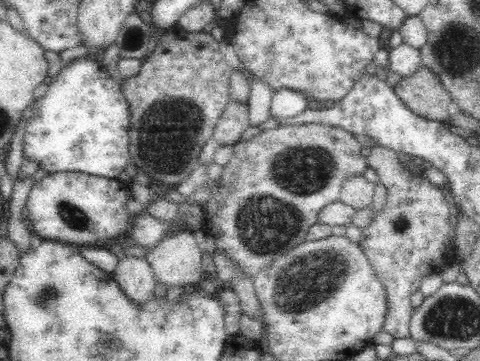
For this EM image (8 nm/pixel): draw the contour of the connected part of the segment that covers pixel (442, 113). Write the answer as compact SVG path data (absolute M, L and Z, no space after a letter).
M418 67L410 78L402 78L395 92L404 105L417 116L447 122L453 101L440 78L428 67Z

